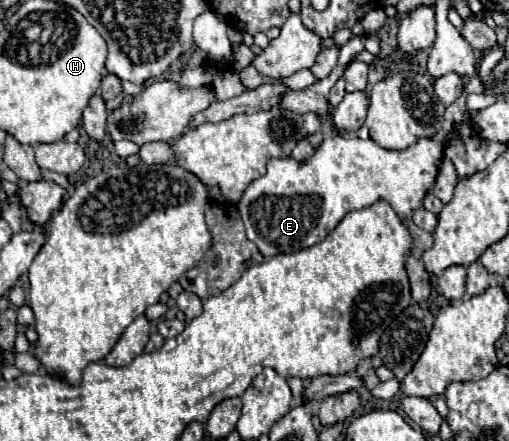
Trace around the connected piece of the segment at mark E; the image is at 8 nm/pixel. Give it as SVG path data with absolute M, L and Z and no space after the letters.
M328 135L306 161L296 161L292 157L270 159L266 175L252 181L238 203L238 211L246 227L246 237L264 257L302 251L320 243L344 219L346 213L370 207L378 199L388 201L398 217L406 221L414 209L422 207L422 197L432 189L442 151L444 143L434 139L420 139L416 145L404 151L388 151L376 145L372 139L360 139L356 135Z

